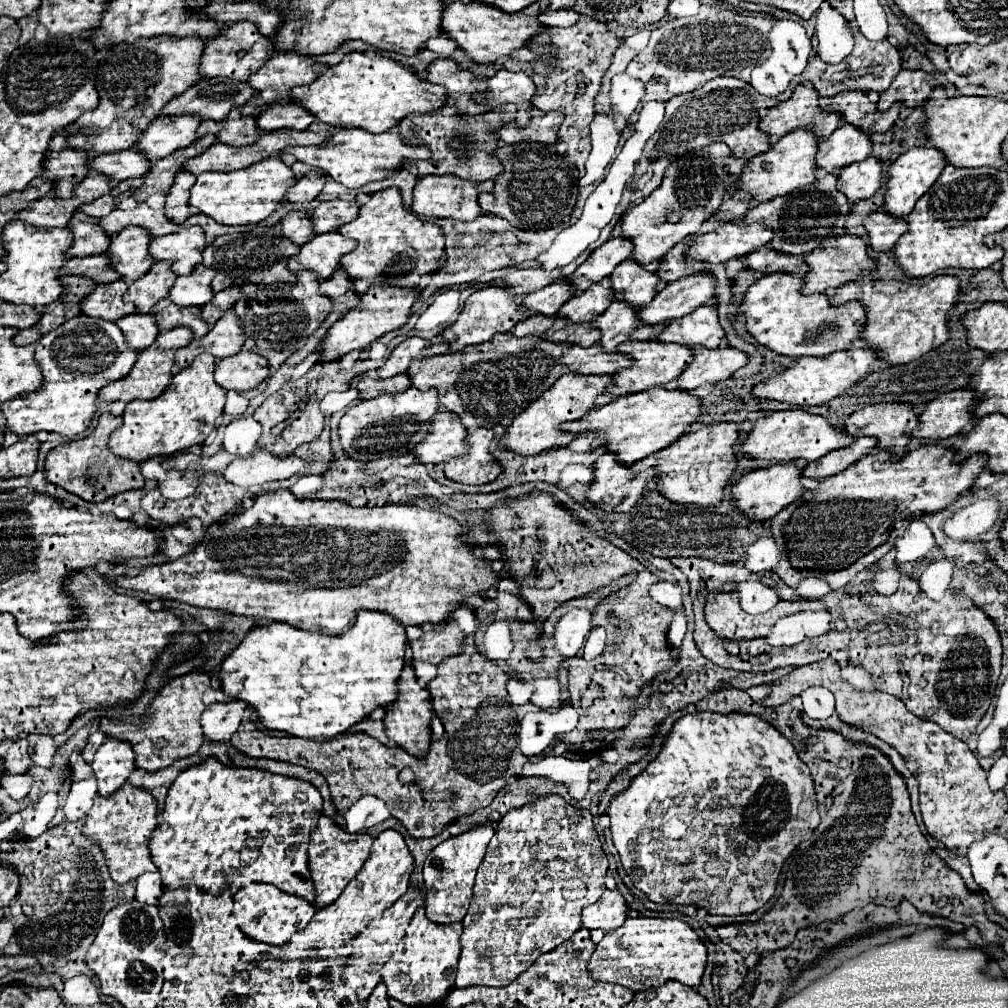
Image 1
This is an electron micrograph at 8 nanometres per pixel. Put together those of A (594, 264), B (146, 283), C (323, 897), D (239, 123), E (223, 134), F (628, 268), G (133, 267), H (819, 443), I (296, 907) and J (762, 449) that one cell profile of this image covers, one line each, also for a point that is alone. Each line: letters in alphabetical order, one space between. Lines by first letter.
A
B
C
D E
F
G
H J
I

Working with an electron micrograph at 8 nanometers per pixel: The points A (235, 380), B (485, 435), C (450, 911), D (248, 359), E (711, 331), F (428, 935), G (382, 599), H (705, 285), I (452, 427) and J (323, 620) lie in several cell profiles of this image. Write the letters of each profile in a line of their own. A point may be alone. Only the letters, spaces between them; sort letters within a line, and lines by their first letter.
A D
B
C
E
F
G J
H
I

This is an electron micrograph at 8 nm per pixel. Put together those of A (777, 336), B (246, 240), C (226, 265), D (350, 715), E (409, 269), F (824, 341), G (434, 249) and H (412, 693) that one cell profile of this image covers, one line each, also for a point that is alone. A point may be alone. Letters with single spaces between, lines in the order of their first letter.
A F
B C
D
E G
H

